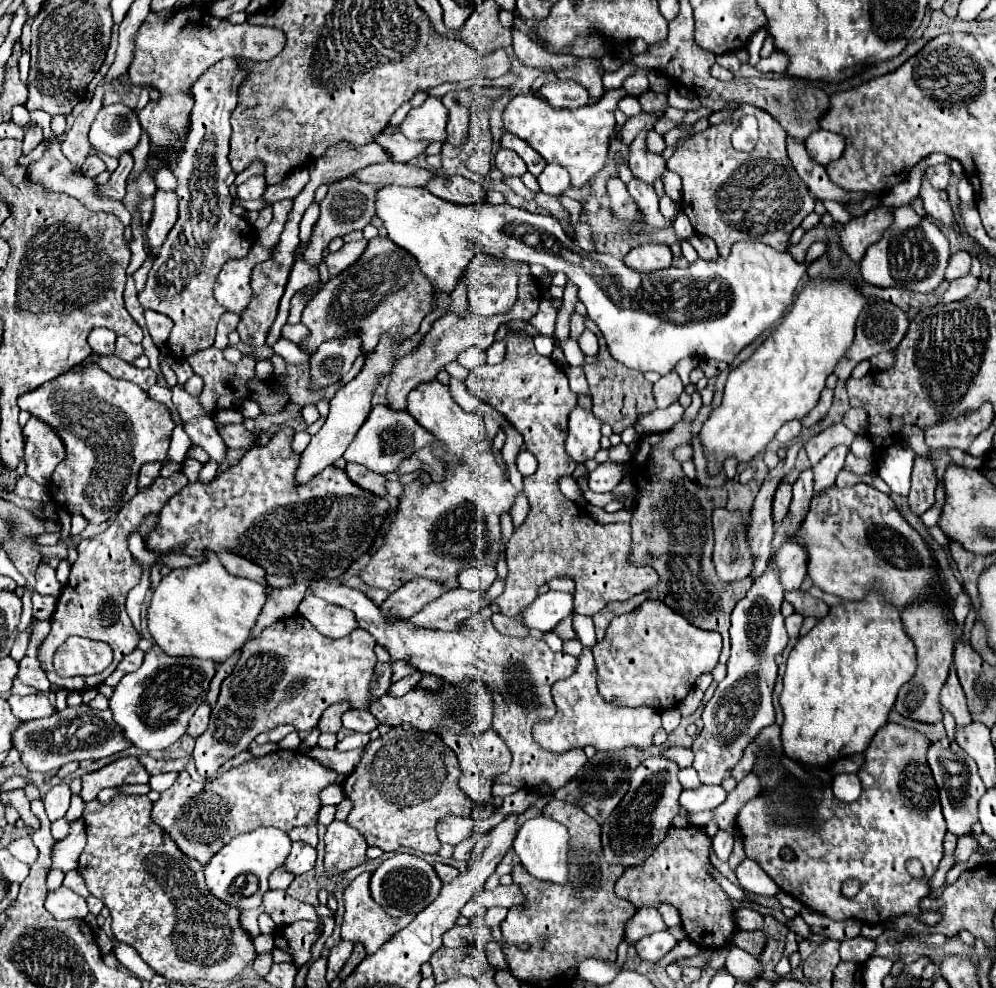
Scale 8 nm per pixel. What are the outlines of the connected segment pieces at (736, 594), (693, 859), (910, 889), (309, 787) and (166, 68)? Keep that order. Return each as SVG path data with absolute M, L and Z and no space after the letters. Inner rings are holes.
M676 423L666 433L654 433L640 437L638 449L632 457L630 475L636 481L636 487L642 491L642 497L634 503L632 517L632 545L630 545L630 561L632 563L654 563L660 573L660 581L638 595L632 595L626 601L612 601L602 611L594 615L596 639L600 641L606 633L610 621L618 615L624 615L636 609L644 599L654 597L662 599L676 613L684 615L688 623L698 629L716 631L724 639L720 661L730 657L730 613L734 605L748 593L752 579L744 579L740 583L724 583L716 575L712 563L714 535L712 535L712 511L716 507L726 507L726 487L698 487L684 485L684 471L680 463L674 459L672 451L680 443L690 441L690 423Z
M688 825L686 829L672 827L644 863L628 867L622 873L614 891L634 907L658 907L662 903L674 905L690 941L706 949L722 949L730 943L738 927L730 897L710 875L710 851L712 837L700 825Z
M886 723L878 729L874 735L870 747L866 749L866 761L864 767L858 771L858 777L862 781L862 795L852 801L844 803L838 801L830 787L822 787L822 791L814 787L806 787L808 793L814 797L814 813L816 815L816 827L794 827L794 825L778 825L774 811L772 811L772 799L758 795L756 799L748 801L738 817L736 823L744 835L744 849L746 857L758 861L762 869L774 879L774 883L788 893L790 897L798 899L808 909L830 917L834 921L844 919L856 919L864 925L882 925L892 917L900 915L916 915L924 925L932 927L940 923L938 911L920 911L918 903L920 899L930 895L930 883L932 875L944 855L944 833L946 823L940 809L940 799L936 791L936 783L932 779L932 773L928 771L926 763L926 751L930 747L930 741L908 727ZM790 847L794 851L794 861L784 861L780 857L780 849ZM908 859L920 859L924 865L924 879L910 877L906 869ZM846 879L858 879L860 891L856 897L846 899L840 893L840 887Z
M274 751L250 759L206 783L196 783L182 771L176 783L154 803L152 819L174 839L180 851L206 865L220 847L240 833L258 827L276 827L288 833L298 825L316 825L322 807L320 791L334 783L340 785L344 779L346 775L324 767L306 753Z
M194 5L178 11L170 23L162 23L158 17L148 15L134 37L134 57L128 67L128 77L134 85L156 87L162 91L158 103L148 103L138 111L142 129L148 131L152 139L152 151L180 149L186 141L186 127L190 123L194 99L182 93L182 89L190 89L194 79L198 79L212 63L218 63L220 57L268 61L284 49L284 43L284 33L276 27L258 27L250 23L232 25L226 19L212 17Z

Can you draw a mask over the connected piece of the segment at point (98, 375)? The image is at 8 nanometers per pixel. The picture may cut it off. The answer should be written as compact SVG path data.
M96 363L76 365L56 379L40 385L36 391L24 393L20 397L20 409L48 423L48 427L52 427L64 443L66 457L62 459L62 463L58 463L48 487L48 493L54 499L56 507L60 511L66 511L68 515L80 513L88 523L96 525L110 521L120 511L120 507L124 507L124 503L128 503L138 493L136 479L144 463L166 461L166 449L174 429L174 421L166 405L152 401L136 383L110 377Z

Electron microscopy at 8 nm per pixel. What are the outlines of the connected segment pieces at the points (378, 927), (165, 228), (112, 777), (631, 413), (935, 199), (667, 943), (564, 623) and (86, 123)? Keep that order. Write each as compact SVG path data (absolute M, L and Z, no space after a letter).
M362 873L358 875L344 891L344 903L346 903L346 913L344 913L344 921L342 921L342 939L350 941L350 943L362 943L366 949L366 955L376 953L388 939L392 939L394 933L398 933L400 929L404 929L410 921L412 915L404 915L400 919L392 919L388 913L384 913L384 909L372 899L370 889L370 873Z
M157 190L154 196L154 215L152 223L146 229L148 241L152 249L158 249L164 241L166 235L170 233L172 225L178 219L178 200L175 192Z
M136 757L118 759L98 771L82 775L82 799L92 801L96 795L106 787L120 787L120 785L134 785L134 783L148 783L150 775L142 767Z
M586 319L584 325L598 337L598 345L600 345L600 349L596 353L596 363L584 365L584 373L590 383L590 393L592 393L592 401L594 401L592 413L600 421L608 423L614 433L620 433L624 427L634 425L638 417L652 411L652 383L646 381L640 371L632 371L632 369L624 367L622 363L616 363L616 359L612 359L612 355L608 355L604 337L600 335L600 329L596 327L596 323L592 323L592 319Z
M922 175L922 187L920 187L920 199L924 203L924 209L930 217L934 219L940 219L944 225L952 225L954 221L954 215L952 215L952 207L948 203L948 195L946 191L940 191L940 189L934 189L926 175Z
M658 931L652 933L648 937L642 937L634 947L640 959L644 961L652 961L656 963L658 959L662 959L678 941L674 939L674 935L670 935L668 931Z
M568 615L566 619L562 619L562 621L556 625L554 633L556 633L556 635L562 639L562 641L568 641L568 639L576 639L576 633L574 633L574 629L572 629L572 617Z
M98 87L96 95L88 103L88 107L76 117L74 125L66 133L66 141L60 145L64 157L76 167L82 167L88 153L92 151L92 145L88 141L88 131L90 131L90 125L92 125L96 113L100 111L100 107L102 107L102 89Z

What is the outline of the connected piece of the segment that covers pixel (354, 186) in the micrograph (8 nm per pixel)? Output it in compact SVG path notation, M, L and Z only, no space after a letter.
M340 179L336 183L330 185L328 189L328 195L320 201L320 217L318 221L314 223L314 231L312 231L312 237L310 237L310 245L304 253L304 259L308 261L308 265L312 267L320 267L322 263L322 253L324 249L328 247L328 243L336 237L344 237L346 233L350 231L362 231L370 221L372 217L376 215L376 191L382 189L378 185L368 185L360 179Z

